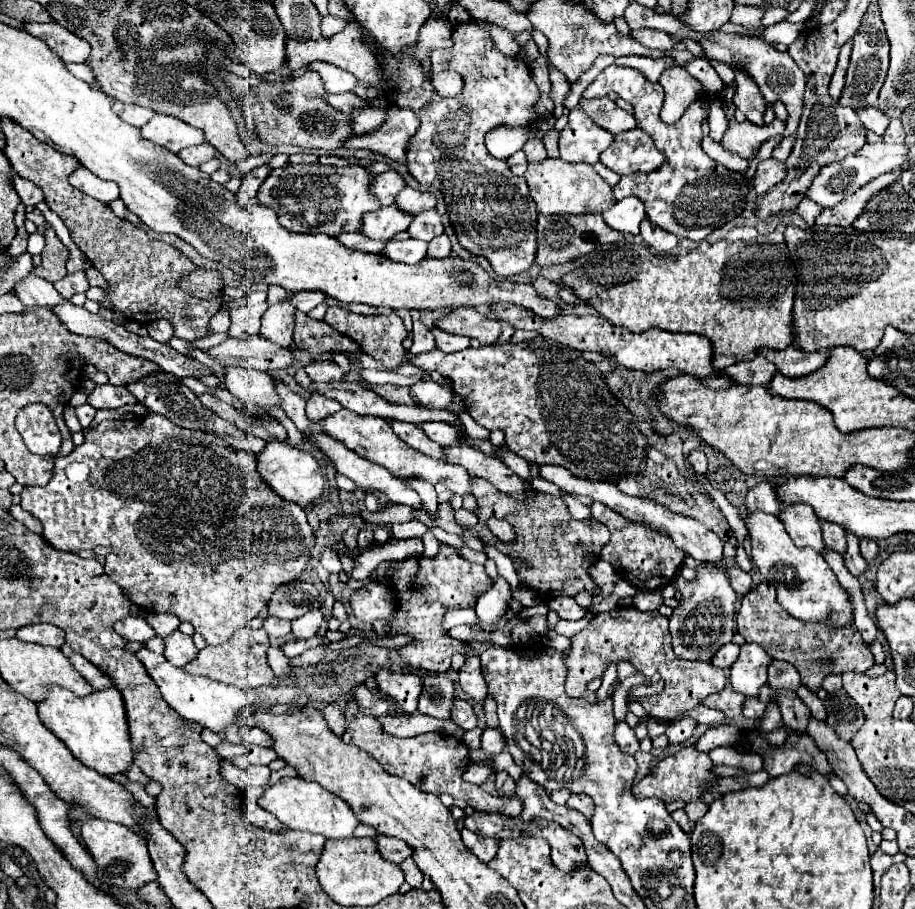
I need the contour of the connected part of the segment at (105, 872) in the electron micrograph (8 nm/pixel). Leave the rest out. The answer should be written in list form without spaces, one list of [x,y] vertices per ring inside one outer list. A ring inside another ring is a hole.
[[[93,818],[93,820],[87,820],[83,824],[81,836],[83,836],[83,842],[85,842],[87,850],[91,852],[93,860],[97,862],[97,874],[105,884],[119,886],[125,890],[137,890],[143,884],[157,878],[153,862],[151,862],[149,852],[147,852],[145,840],[137,832],[129,830],[127,826]]]

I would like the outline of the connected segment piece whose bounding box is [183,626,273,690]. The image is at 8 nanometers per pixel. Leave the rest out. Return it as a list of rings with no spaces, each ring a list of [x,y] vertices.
[[[246,626],[237,630],[233,638],[229,638],[225,644],[203,648],[197,654],[197,658],[191,664],[187,664],[183,670],[189,674],[199,674],[225,684],[233,684],[243,690],[251,690],[261,684],[273,684],[273,672],[267,664],[267,646],[269,646],[269,638],[263,628],[252,630]]]

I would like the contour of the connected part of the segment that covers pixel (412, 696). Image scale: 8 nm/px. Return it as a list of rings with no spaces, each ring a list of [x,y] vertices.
[[[379,670],[377,686],[383,692],[389,692],[407,712],[417,710],[417,700],[421,696],[421,676],[411,672],[389,672]]]

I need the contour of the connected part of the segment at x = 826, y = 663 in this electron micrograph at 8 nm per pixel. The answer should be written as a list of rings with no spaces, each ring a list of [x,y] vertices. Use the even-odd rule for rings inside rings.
[[[759,584],[747,592],[737,612],[737,632],[747,640],[761,644],[771,658],[787,660],[801,672],[801,682],[813,692],[819,688],[819,676],[831,672],[867,672],[875,660],[871,650],[861,640],[855,624],[849,628],[825,628],[825,624],[805,624],[777,604],[777,592],[771,584]]]

